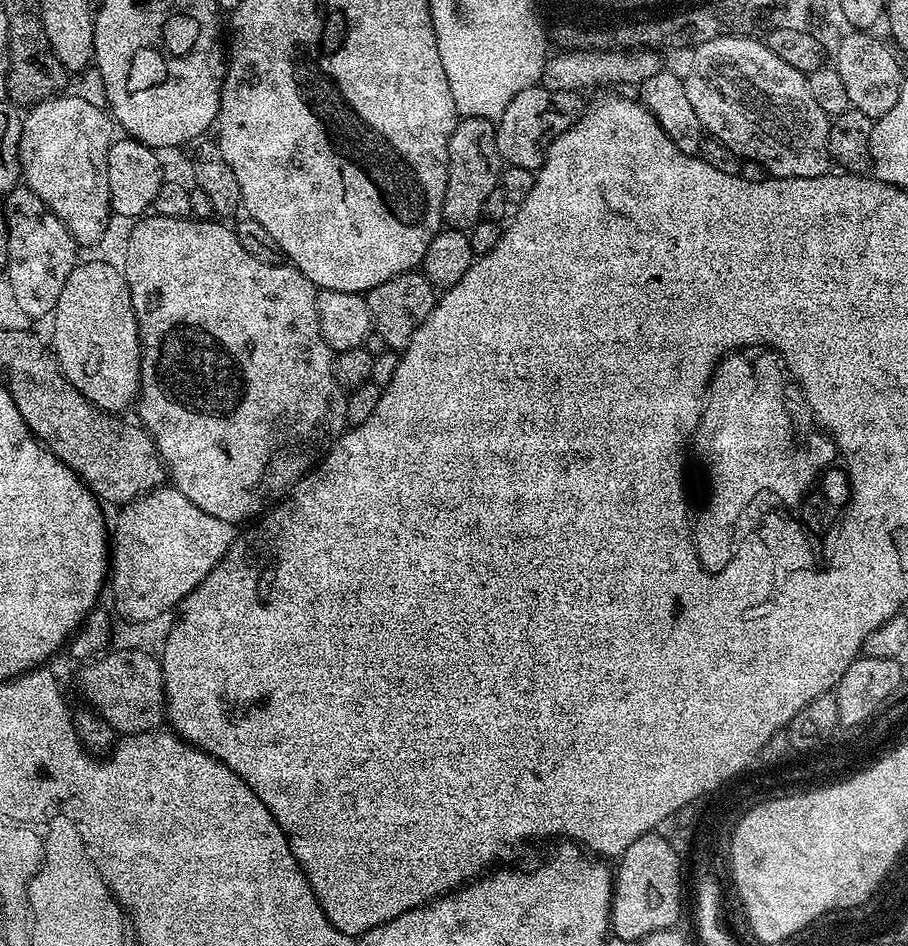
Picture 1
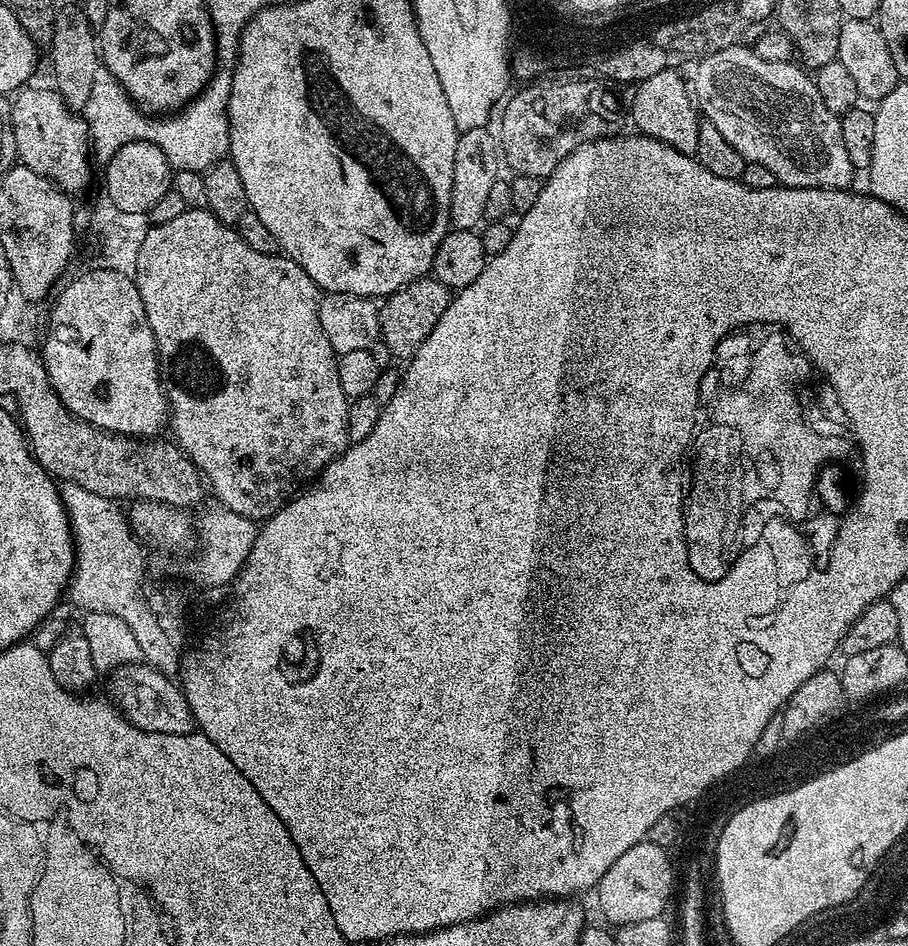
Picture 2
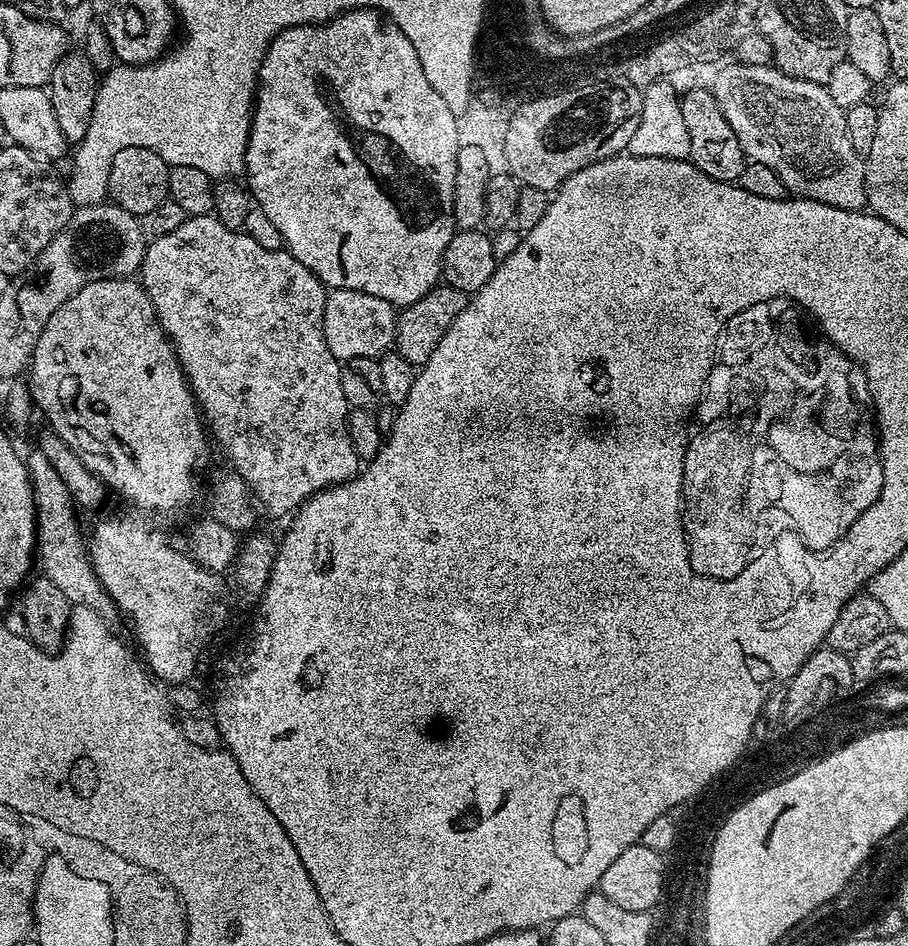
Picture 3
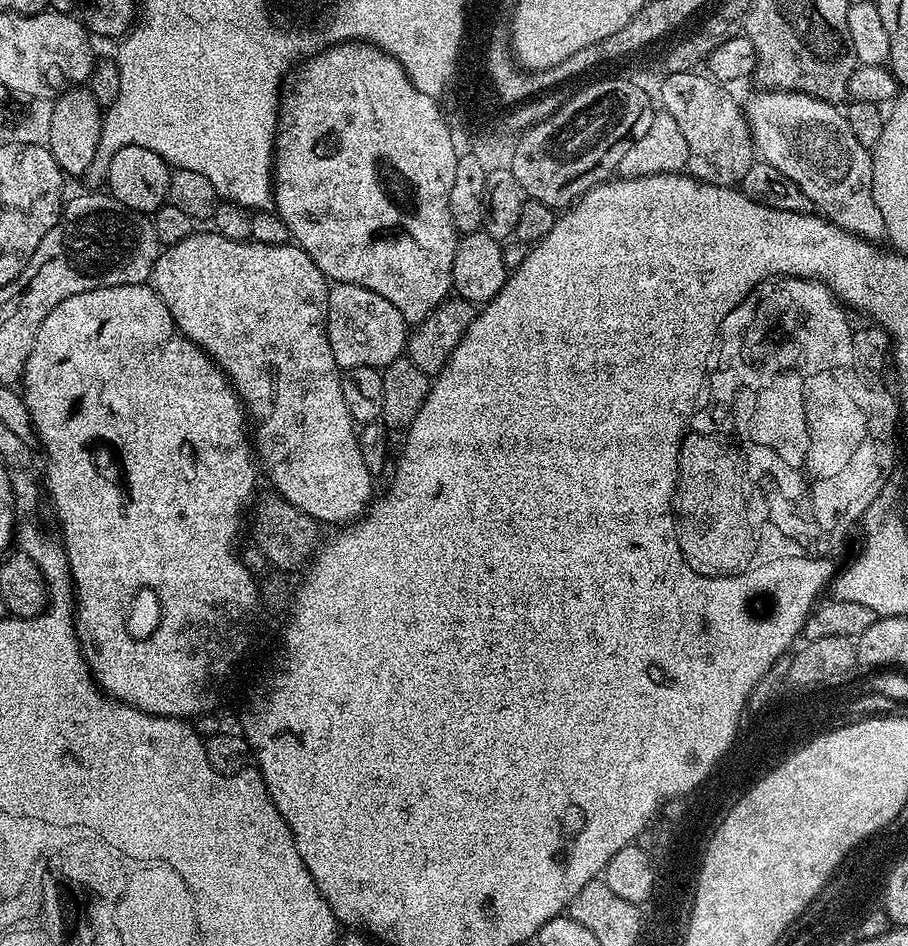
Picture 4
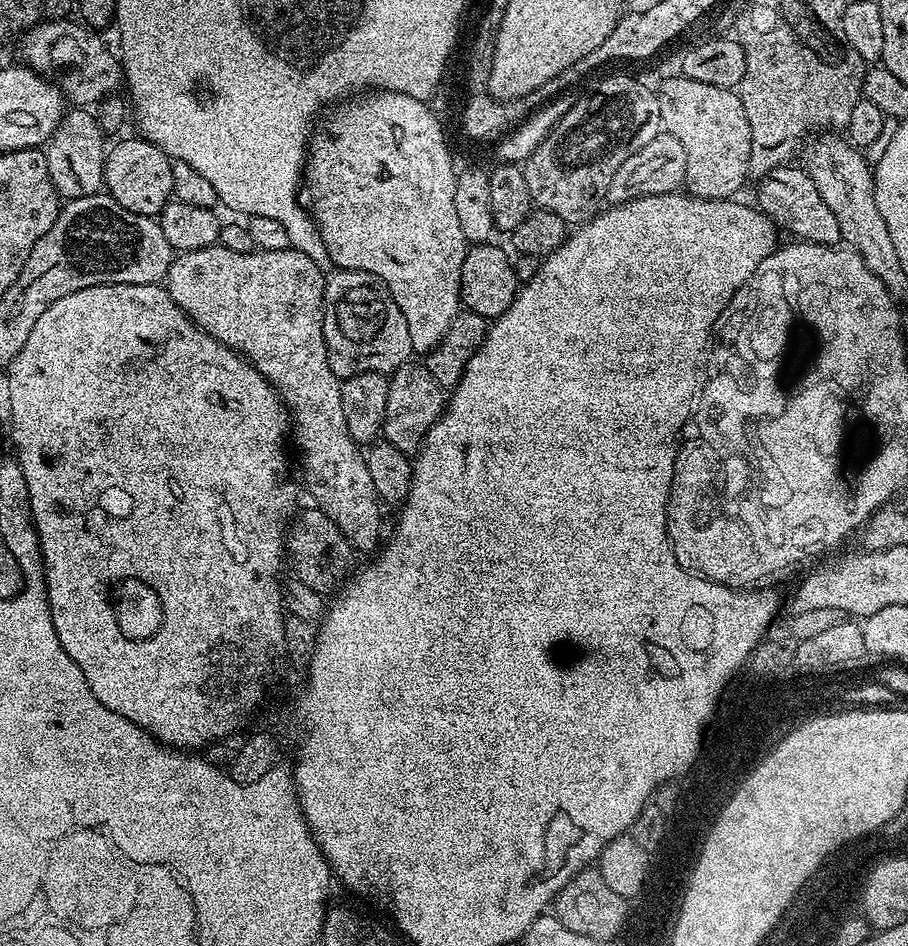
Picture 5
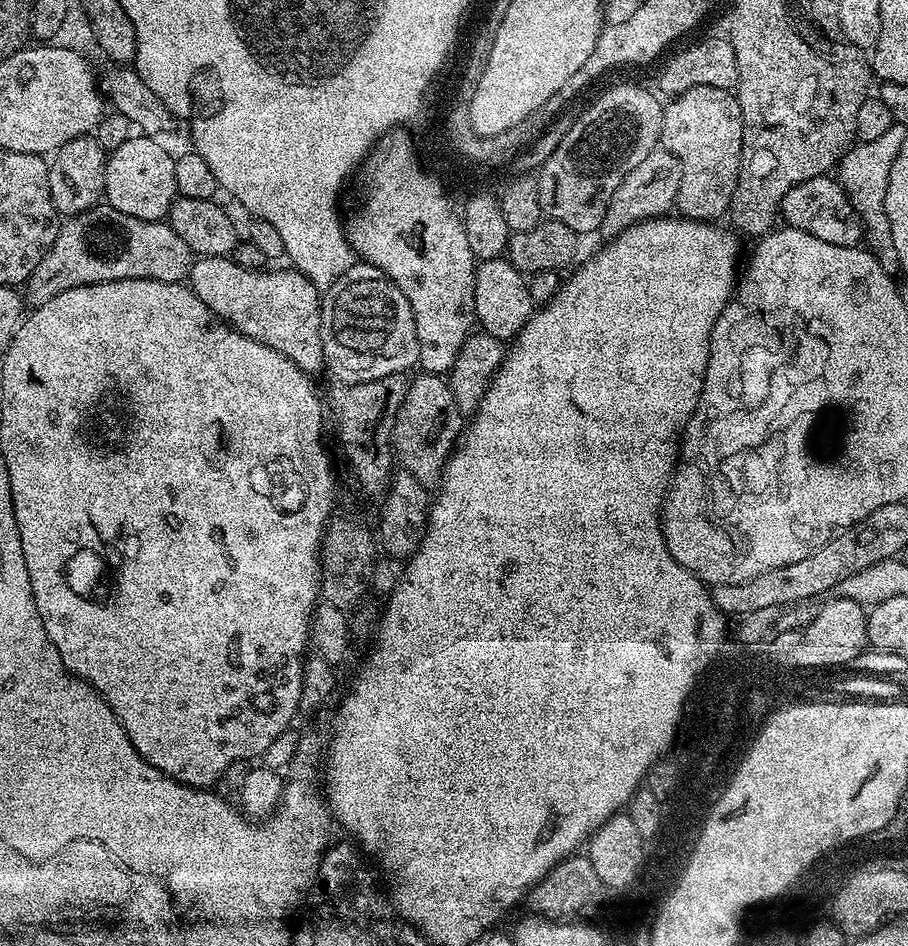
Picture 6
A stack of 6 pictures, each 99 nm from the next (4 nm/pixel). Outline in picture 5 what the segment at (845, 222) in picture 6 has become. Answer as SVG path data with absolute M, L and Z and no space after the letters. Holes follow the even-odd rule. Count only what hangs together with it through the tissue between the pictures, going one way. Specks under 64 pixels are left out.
M778 166L759 181L756 188L756 200L761 212L764 212L776 223L777 229L789 232L789 237L809 244L827 244L836 246L841 243L838 230L838 218L834 218L834 210L826 206L825 199L814 186L814 178L810 178L803 167Z

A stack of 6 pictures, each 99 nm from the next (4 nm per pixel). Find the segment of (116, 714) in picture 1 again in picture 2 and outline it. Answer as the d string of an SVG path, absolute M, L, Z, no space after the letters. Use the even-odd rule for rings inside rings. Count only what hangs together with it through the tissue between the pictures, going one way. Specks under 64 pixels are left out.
M129 662L111 669L108 680L110 699L134 726L154 734L187 736L196 728L196 719L184 697L184 689L173 677L145 662Z

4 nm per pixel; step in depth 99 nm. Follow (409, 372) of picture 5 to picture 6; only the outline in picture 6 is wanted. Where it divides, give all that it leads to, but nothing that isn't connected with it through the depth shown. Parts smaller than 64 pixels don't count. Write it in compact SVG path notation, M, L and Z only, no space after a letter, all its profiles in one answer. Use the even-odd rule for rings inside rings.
M425 371L419 375L411 377L391 432L391 445L395 463L403 471L414 474L420 484L436 486L440 483L440 475L459 441L466 420L458 410L458 402L454 402L454 394L443 375Z

